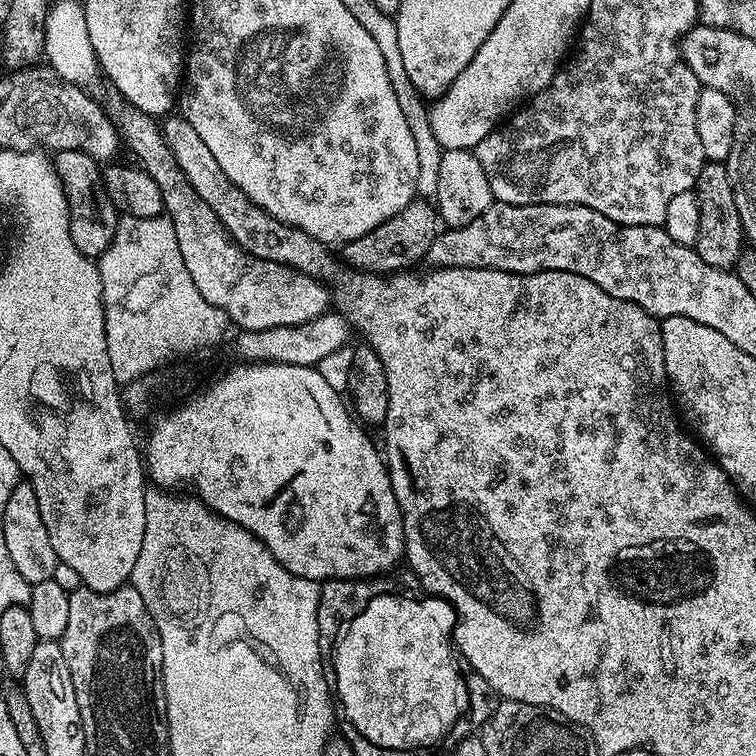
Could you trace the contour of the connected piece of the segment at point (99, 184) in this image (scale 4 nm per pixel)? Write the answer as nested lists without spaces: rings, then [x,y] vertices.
[[[78,150],[57,151],[54,156],[56,172],[64,184],[64,193],[68,199],[70,214],[70,238],[83,256],[99,257],[116,233],[118,223],[118,206],[104,188],[104,177],[101,165],[89,154]]]

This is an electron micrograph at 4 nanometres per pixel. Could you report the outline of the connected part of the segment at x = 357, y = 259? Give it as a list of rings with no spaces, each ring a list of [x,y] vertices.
[[[413,198],[392,218],[386,218],[386,222],[374,226],[370,234],[362,234],[362,238],[354,238],[349,244],[343,245],[343,263],[353,270],[377,274],[395,274],[408,270],[427,255],[434,238],[441,231],[442,221],[435,203],[428,198]]]

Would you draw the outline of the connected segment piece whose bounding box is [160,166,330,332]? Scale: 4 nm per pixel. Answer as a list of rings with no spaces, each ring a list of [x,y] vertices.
[[[175,166],[169,168],[170,180],[163,179],[160,187],[164,199],[164,212],[166,219],[174,226],[174,234],[178,238],[178,250],[182,250],[182,262],[186,270],[190,270],[190,278],[194,278],[194,286],[198,286],[198,294],[202,294],[206,302],[222,309],[228,315],[229,321],[235,327],[237,324],[237,329],[245,332],[268,330],[274,326],[305,324],[329,311],[330,288],[325,281],[316,280],[285,264],[251,256],[247,250],[239,248],[222,226],[218,214],[214,214],[214,210],[210,210],[210,206],[206,206],[206,202],[198,196],[194,186],[188,184],[188,179],[184,177],[182,170]]]

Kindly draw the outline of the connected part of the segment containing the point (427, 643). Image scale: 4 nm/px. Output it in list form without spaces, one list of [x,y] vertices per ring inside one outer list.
[[[396,592],[373,595],[369,604],[349,621],[340,634],[344,642],[335,644],[338,658],[332,658],[337,674],[334,692],[339,707],[340,704],[344,707],[344,720],[365,741],[377,740],[388,748],[403,750],[428,748],[438,743],[468,708],[470,691],[465,677],[460,677],[454,644],[450,639],[454,632],[454,609],[431,594],[425,597],[425,600],[419,600],[416,596],[399,596]]]

